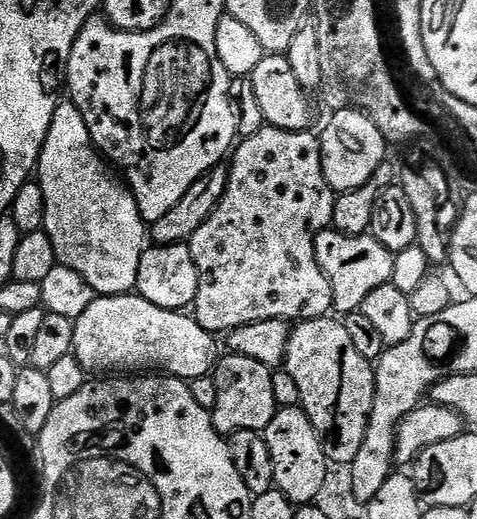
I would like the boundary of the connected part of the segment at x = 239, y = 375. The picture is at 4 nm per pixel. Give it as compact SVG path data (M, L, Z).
M226 353L224 357L216 363L211 374L215 380L215 388L218 389L218 395L215 396L215 408L211 412L213 427L222 436L244 430L264 432L279 409L275 392L271 389L273 370L259 364L259 360L251 360L247 356Z

